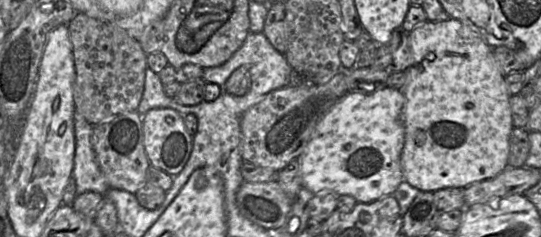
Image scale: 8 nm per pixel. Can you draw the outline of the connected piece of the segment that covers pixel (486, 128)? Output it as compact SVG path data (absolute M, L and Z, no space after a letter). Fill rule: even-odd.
M450 18L446 21L425 21L410 32L413 65L404 88L405 127L401 167L404 180L422 191L435 192L448 187L465 188L476 182L494 178L506 169L510 153L510 137L514 128L510 93L505 77L493 57L493 47L469 33L463 24Z

